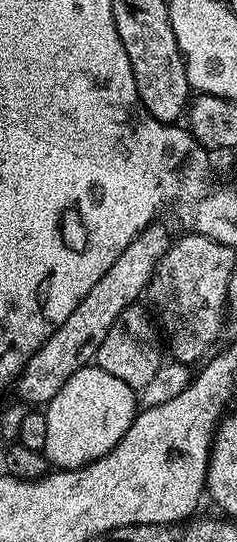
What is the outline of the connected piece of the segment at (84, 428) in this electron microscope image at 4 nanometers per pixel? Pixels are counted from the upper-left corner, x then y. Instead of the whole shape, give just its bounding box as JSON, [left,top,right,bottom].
[42,364,137,470]

